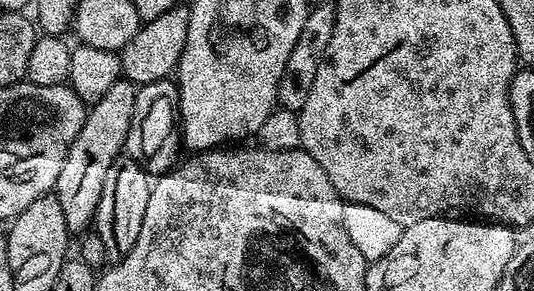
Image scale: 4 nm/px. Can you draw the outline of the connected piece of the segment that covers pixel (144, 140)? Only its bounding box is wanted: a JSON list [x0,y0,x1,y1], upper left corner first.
[126,81,180,176]

